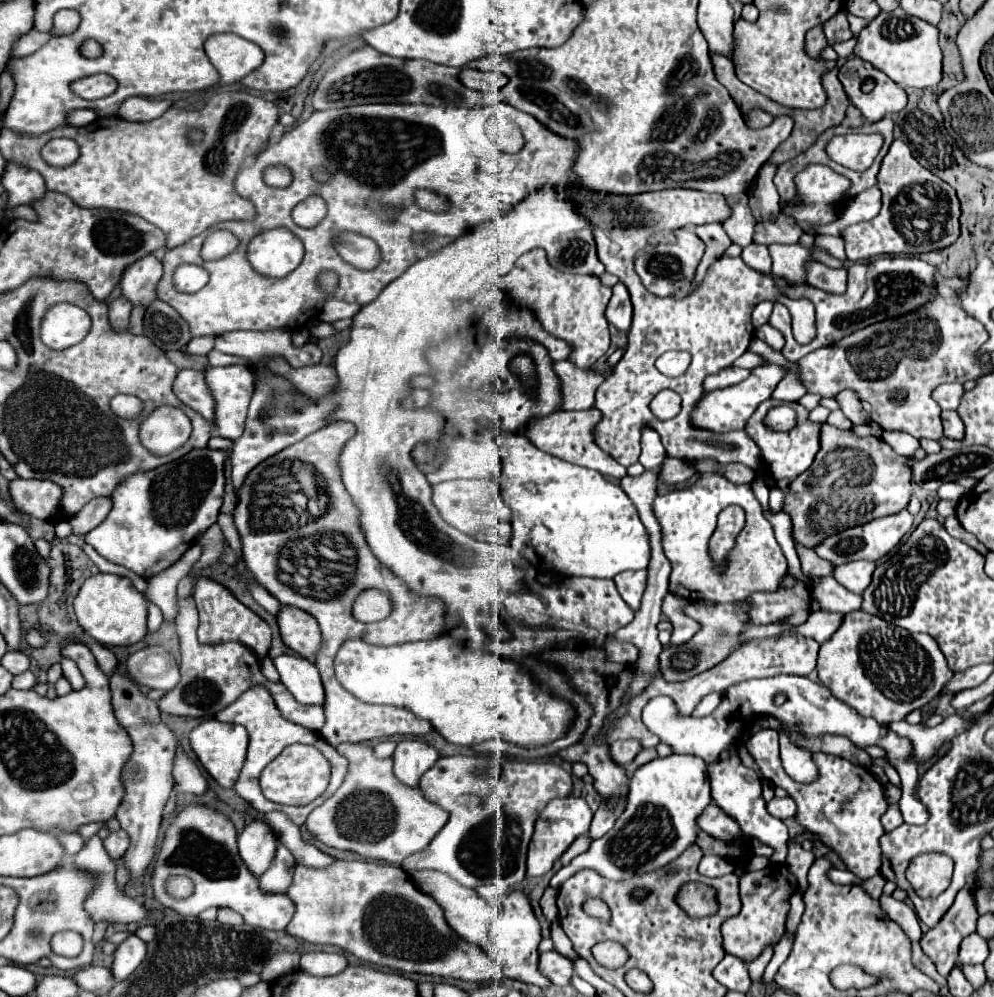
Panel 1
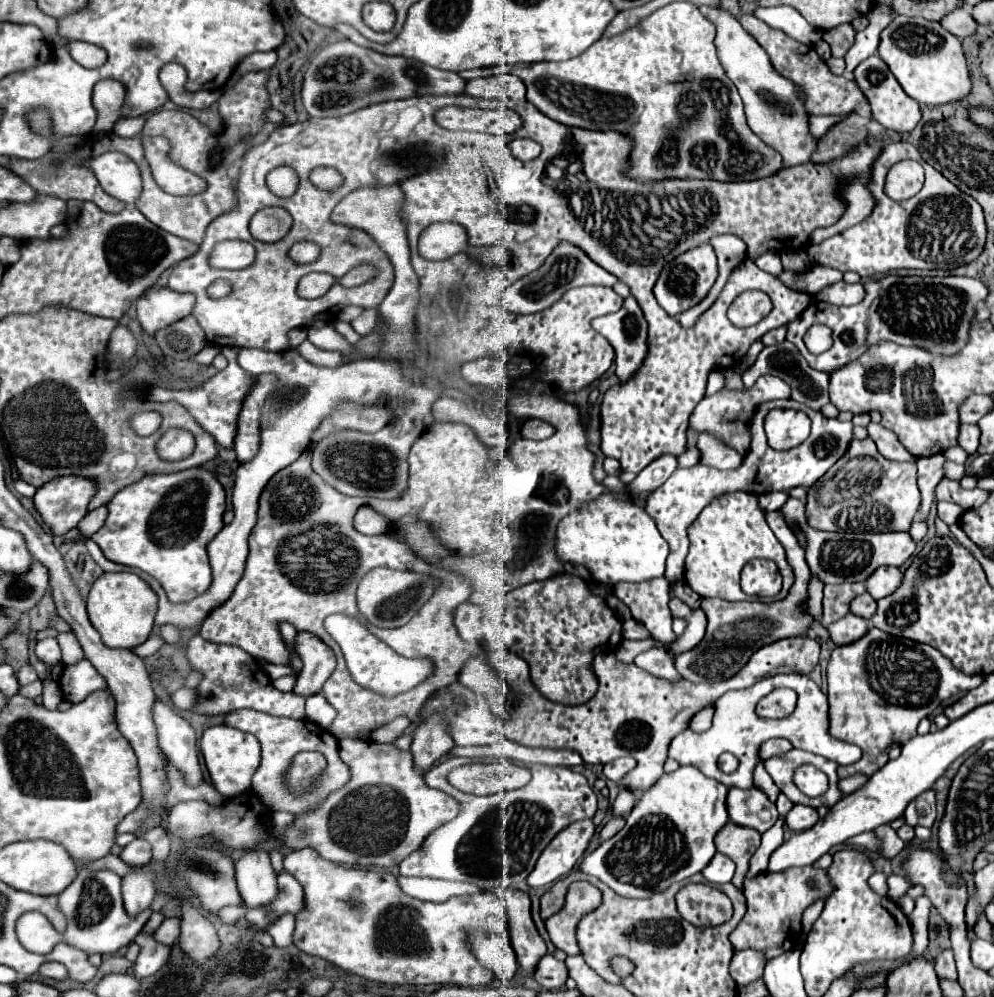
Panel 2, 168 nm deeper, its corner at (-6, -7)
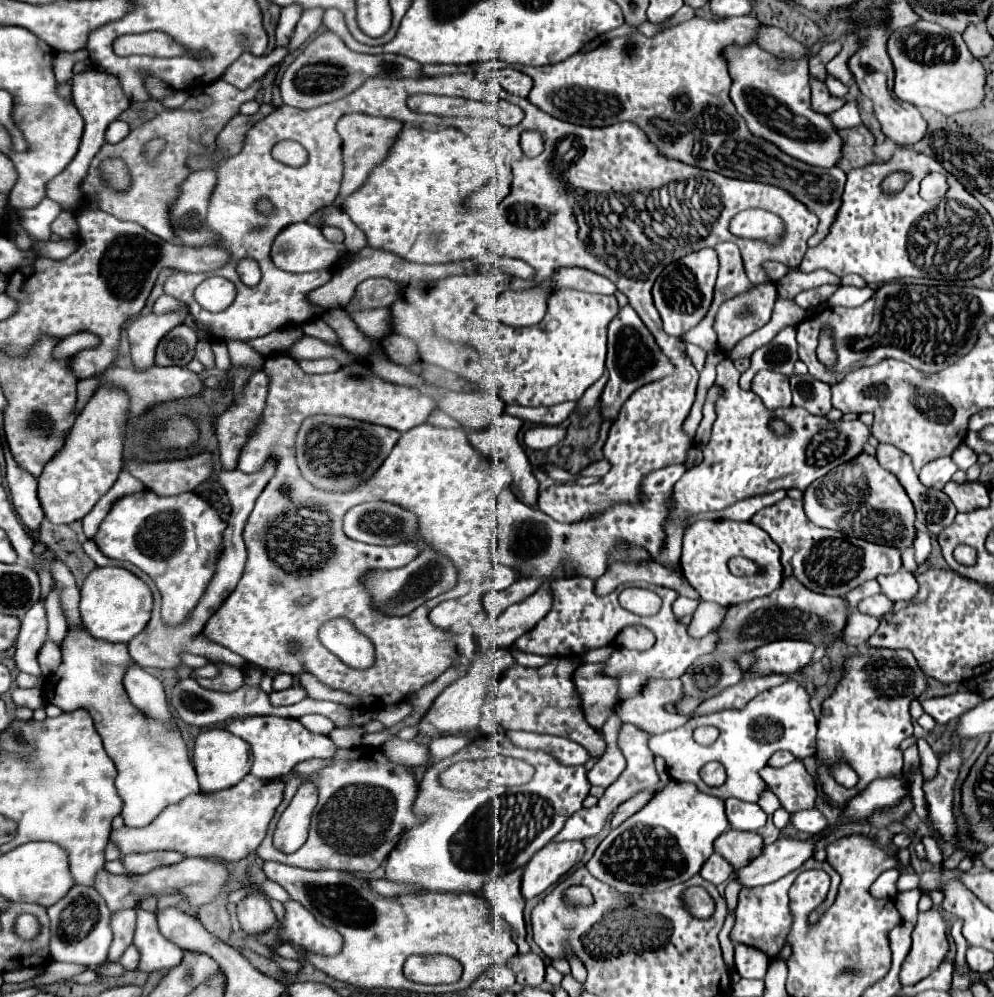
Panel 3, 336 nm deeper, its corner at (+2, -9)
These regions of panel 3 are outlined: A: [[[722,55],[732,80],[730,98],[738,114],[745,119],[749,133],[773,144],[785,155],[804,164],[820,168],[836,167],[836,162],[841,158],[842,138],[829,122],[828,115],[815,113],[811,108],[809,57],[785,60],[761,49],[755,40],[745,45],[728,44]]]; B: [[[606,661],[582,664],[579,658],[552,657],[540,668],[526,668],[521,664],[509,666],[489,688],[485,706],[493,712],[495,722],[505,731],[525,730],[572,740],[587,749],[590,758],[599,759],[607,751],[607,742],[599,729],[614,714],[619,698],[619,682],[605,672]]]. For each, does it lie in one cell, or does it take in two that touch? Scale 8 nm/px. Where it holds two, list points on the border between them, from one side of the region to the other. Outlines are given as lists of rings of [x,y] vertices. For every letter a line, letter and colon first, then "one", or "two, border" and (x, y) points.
A: one
B: two, border (582, 665), (573, 673), (572, 681), (580, 696), (581, 707), (586, 721), (598, 730)

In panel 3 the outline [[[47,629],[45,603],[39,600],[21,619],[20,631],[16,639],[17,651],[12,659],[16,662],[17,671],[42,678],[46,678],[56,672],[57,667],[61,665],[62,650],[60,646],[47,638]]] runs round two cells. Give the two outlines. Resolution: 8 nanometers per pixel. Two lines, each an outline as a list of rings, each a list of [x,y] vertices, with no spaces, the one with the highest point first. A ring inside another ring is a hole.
[[[39,600],[21,619],[16,639],[17,651],[12,659],[16,662],[17,671],[44,678],[37,662],[37,654],[42,643],[48,640],[47,629],[45,603]]]
[[[49,639],[45,640],[37,654],[37,662],[40,666],[41,673],[44,674],[44,678],[54,674],[57,667],[61,665],[61,661],[61,647],[57,646],[55,642],[52,642]]]

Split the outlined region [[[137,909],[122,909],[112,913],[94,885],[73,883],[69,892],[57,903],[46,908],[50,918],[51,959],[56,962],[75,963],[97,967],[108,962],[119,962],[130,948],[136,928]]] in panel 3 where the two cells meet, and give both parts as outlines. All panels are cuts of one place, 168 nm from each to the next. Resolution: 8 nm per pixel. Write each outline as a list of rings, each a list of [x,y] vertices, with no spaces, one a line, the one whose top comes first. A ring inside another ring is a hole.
[[[73,883],[69,892],[46,910],[52,934],[50,940],[52,960],[83,964],[88,968],[100,966],[108,961],[108,952],[113,942],[113,931],[110,926],[112,912],[94,885]]]
[[[122,909],[112,913],[110,926],[113,931],[113,942],[108,952],[108,962],[119,962],[121,955],[130,948],[134,938],[136,928],[137,909]]]

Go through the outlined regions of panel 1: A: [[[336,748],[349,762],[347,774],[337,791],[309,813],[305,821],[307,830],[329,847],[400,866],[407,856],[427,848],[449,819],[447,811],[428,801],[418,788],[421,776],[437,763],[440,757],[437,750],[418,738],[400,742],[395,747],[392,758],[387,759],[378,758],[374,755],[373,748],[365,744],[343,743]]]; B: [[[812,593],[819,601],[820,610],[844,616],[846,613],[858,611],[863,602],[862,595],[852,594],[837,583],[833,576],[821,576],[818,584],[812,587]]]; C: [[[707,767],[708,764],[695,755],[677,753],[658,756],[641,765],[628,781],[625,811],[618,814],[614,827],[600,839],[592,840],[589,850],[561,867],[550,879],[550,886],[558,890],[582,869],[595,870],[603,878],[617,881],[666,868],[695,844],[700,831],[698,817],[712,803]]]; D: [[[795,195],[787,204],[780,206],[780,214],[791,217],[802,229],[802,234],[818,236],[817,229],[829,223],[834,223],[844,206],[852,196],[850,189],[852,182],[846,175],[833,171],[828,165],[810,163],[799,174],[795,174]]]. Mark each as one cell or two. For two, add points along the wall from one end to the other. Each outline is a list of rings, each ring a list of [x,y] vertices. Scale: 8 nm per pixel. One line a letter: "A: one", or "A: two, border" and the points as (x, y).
A: two, border (392, 758), (392, 774), (404, 784), (417, 788)
B: one
C: one
D: one

